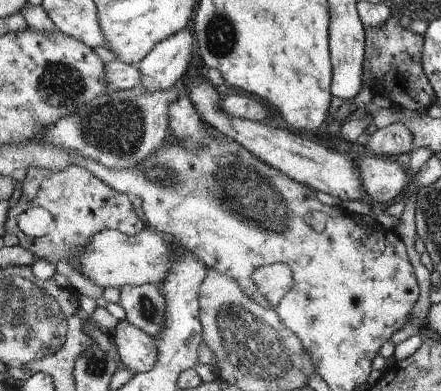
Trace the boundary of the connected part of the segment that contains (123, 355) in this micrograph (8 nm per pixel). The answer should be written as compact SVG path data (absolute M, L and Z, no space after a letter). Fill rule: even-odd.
M127 320L118 322L111 339L117 357L133 375L151 370L159 359L153 337Z

